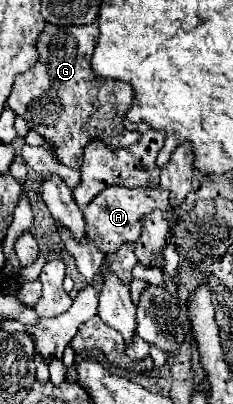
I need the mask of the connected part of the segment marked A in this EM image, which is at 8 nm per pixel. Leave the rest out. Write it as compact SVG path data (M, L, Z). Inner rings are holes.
M108 186L100 196L96 196L84 210L84 222L86 222L86 236L96 242L98 248L104 248L106 252L116 252L126 242L136 242L142 232L142 218L150 214L152 210L168 210L168 192L160 186L150 188L124 188L124 186Z

